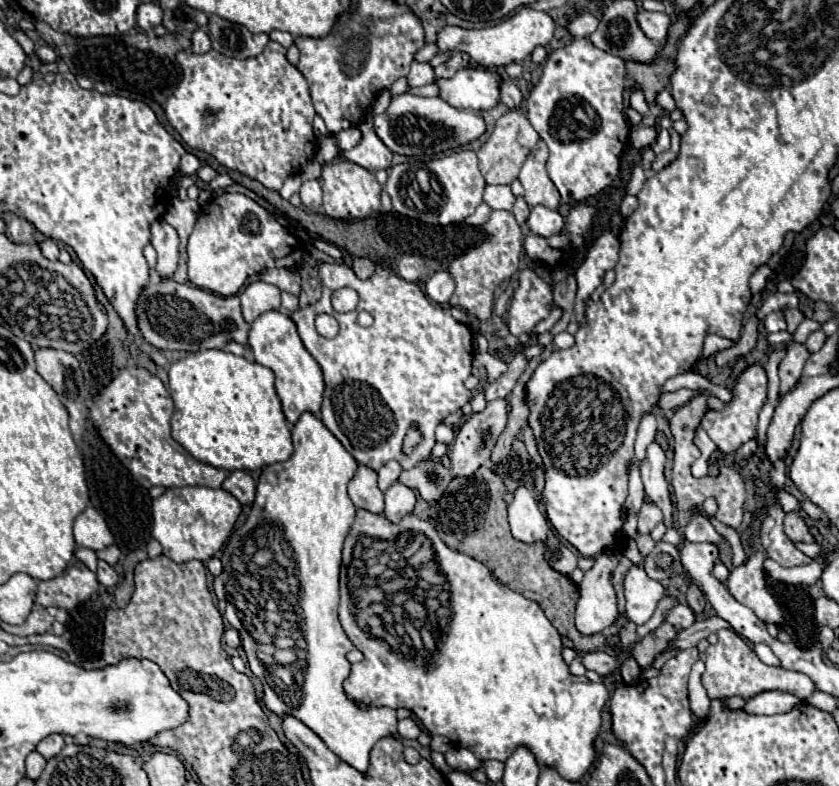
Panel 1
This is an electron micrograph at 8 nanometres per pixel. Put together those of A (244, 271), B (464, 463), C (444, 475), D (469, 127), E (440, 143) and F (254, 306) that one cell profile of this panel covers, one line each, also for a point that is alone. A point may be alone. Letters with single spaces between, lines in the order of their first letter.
A
B
C
D E
F

